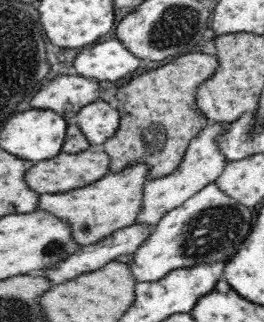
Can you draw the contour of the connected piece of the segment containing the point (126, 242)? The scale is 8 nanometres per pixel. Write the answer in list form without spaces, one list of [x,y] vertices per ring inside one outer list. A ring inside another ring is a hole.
[[[133,224],[105,236],[99,243],[82,246],[81,251],[73,253],[69,259],[53,269],[47,269],[51,283],[60,284],[77,275],[97,271],[113,261],[127,260],[137,251],[137,247],[149,239],[153,227],[149,224]]]

